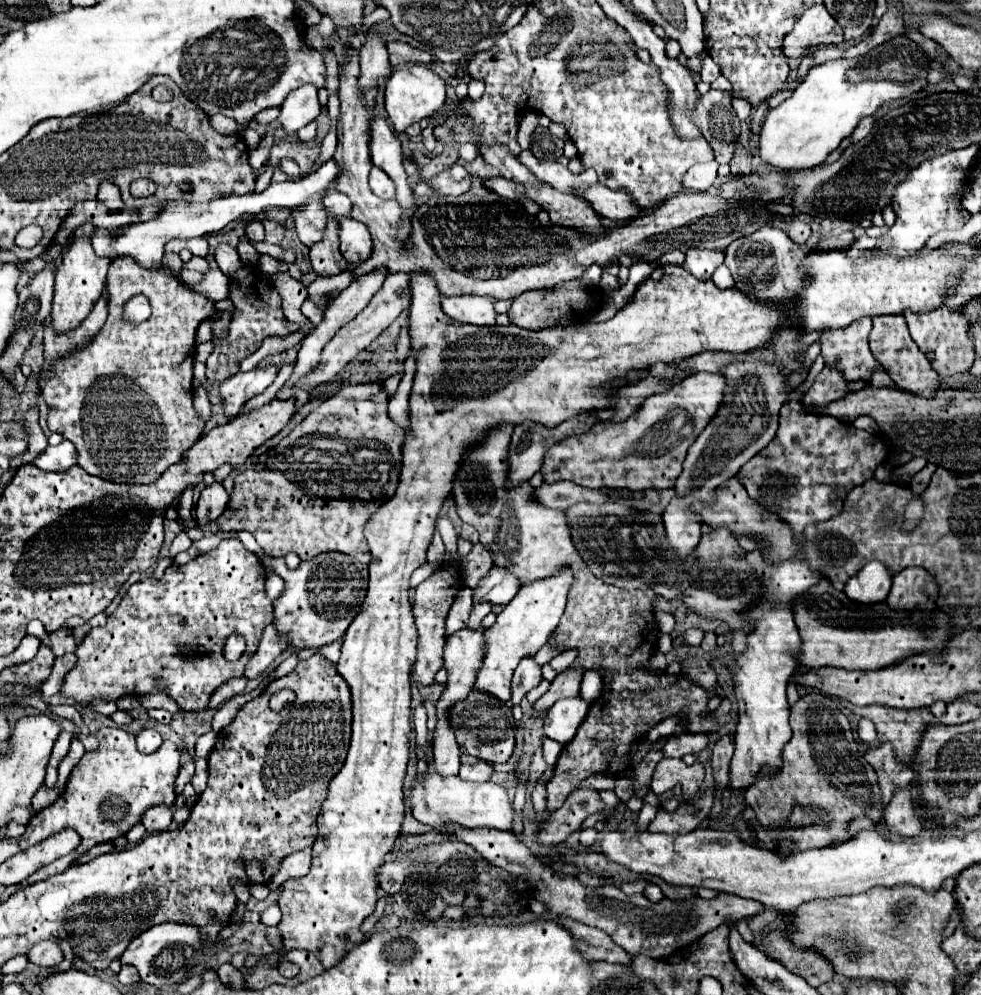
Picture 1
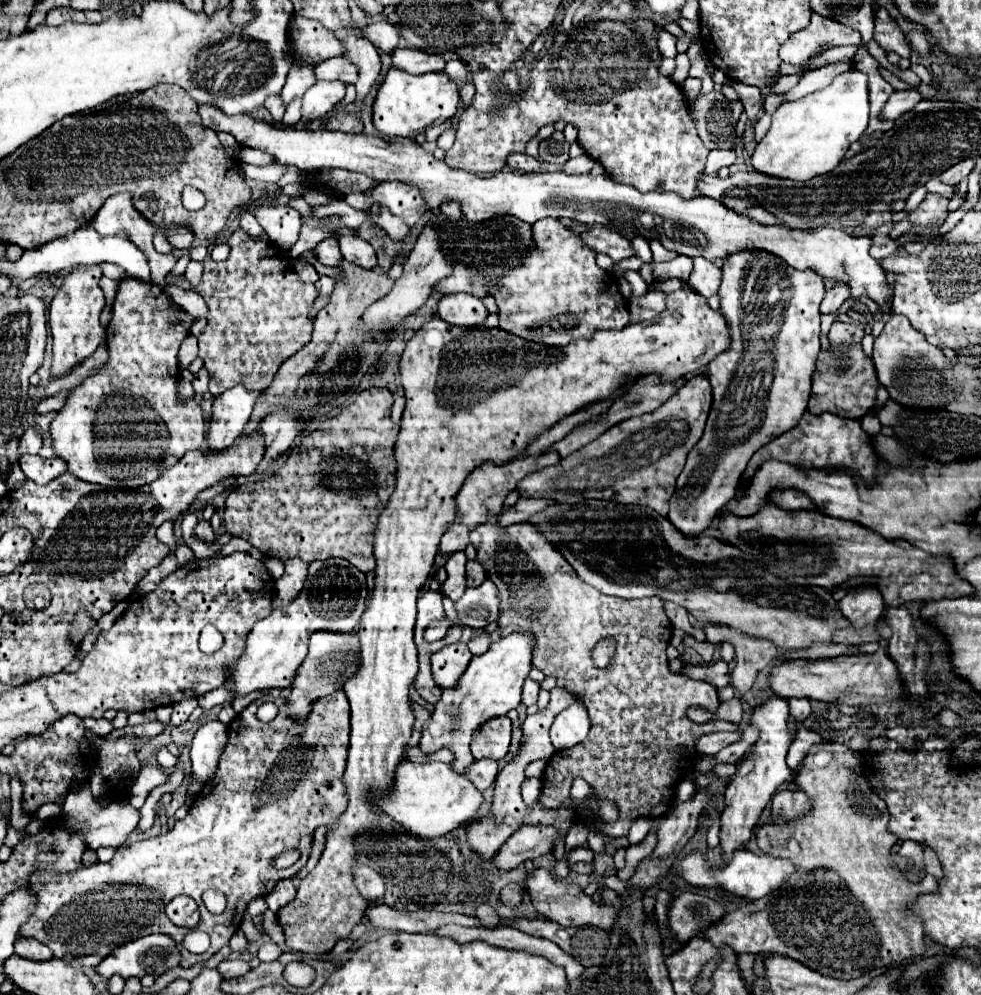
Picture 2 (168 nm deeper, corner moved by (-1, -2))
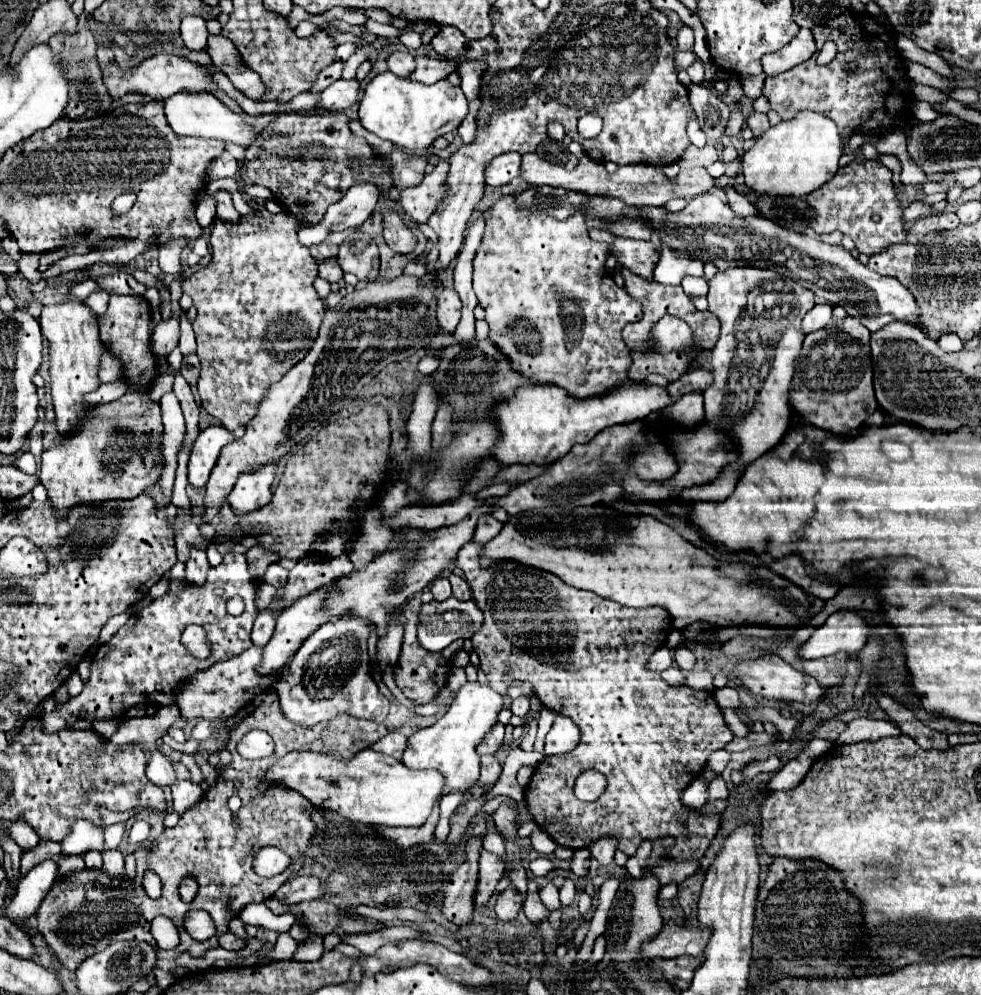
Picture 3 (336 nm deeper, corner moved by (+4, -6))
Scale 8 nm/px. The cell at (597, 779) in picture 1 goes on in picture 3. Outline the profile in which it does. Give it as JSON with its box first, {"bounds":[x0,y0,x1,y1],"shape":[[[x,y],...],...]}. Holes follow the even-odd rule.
{"bounds":[443,837,483,925],"shape":[[[469,837],[463,843],[465,843],[465,861],[451,875],[443,899],[443,915],[455,925],[465,925],[471,921],[473,907],[475,907],[473,897],[475,897],[477,875],[479,875],[477,865],[479,865],[479,855],[483,851],[481,837]]]}

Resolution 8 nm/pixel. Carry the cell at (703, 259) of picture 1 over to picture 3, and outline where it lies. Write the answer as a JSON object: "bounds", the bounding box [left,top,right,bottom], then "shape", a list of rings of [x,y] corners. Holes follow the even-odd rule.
{"bounds":[681,277,707,297],"shape":[[[685,277],[681,285],[683,285],[683,291],[689,297],[705,297],[707,295],[707,281],[705,281],[705,277]]]}

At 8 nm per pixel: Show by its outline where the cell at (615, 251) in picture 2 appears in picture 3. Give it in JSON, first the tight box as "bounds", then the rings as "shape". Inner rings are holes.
{"bounds":[611,237,659,279],"shape":[[[615,237],[611,243],[611,253],[617,257],[617,263],[631,269],[633,273],[651,279],[653,267],[659,261],[659,253],[653,249],[649,241],[635,241],[635,239],[623,239]]]}

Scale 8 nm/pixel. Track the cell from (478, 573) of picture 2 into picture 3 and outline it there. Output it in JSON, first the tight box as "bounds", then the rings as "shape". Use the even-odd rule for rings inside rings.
{"bounds":[449,575,471,599],"shape":[[[451,575],[449,581],[453,585],[453,597],[457,597],[457,599],[469,599],[471,597],[471,587],[469,587],[469,583],[463,577]]]}

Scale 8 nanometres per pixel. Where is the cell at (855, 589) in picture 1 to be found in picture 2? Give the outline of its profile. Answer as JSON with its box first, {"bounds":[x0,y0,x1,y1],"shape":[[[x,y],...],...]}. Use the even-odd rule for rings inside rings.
{"bounds":[832,587,884,645],"shape":[[[862,587],[850,591],[844,599],[838,601],[838,607],[842,615],[848,619],[850,629],[838,629],[834,633],[832,643],[844,643],[844,645],[862,645],[870,641],[878,641],[878,633],[874,631],[876,621],[882,615],[884,601],[878,589]]]}

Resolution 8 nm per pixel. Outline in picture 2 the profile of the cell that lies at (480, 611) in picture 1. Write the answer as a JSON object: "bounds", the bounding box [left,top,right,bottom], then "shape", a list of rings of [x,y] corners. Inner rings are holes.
{"bounds":[468,629,490,655],"shape":[[[480,629],[480,637],[474,637],[474,639],[470,639],[470,643],[468,643],[468,649],[472,651],[472,655],[482,655],[482,653],[486,653],[488,651],[488,647],[490,647],[490,637],[486,637],[484,635],[484,629]]]}

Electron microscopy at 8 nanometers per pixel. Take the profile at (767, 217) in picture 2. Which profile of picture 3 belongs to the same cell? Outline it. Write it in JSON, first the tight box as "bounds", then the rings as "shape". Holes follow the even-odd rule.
{"bounds":[726,187,759,215],"shape":[[[733,187],[726,188],[726,194],[729,200],[729,205],[731,209],[737,213],[737,215],[757,215],[759,211],[743,197],[743,195],[737,193]]]}

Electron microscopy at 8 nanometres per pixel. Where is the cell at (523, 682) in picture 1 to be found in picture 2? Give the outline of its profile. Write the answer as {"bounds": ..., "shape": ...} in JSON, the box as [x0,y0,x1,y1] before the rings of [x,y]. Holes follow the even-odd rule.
{"bounds":[522,679,540,705],"shape":[[[526,679],[524,689],[522,689],[522,703],[524,705],[534,705],[538,701],[538,691],[540,691],[540,685],[532,679]]]}

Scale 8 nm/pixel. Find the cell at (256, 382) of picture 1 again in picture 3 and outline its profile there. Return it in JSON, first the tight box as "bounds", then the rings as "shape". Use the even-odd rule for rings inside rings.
{"bounds":[189,425,235,487],"shape":[[[211,425],[203,429],[191,449],[189,459],[189,483],[193,487],[203,487],[213,471],[221,449],[231,443],[235,437],[223,425]]]}

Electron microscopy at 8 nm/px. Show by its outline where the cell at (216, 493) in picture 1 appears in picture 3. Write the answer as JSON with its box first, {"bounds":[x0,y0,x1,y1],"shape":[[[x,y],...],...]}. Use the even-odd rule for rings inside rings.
{"bounds":[185,547,209,583],"shape":[[[191,547],[191,555],[189,561],[185,563],[187,567],[187,581],[189,583],[205,583],[207,577],[207,569],[209,569],[209,561],[205,551],[199,551],[199,547]]]}

